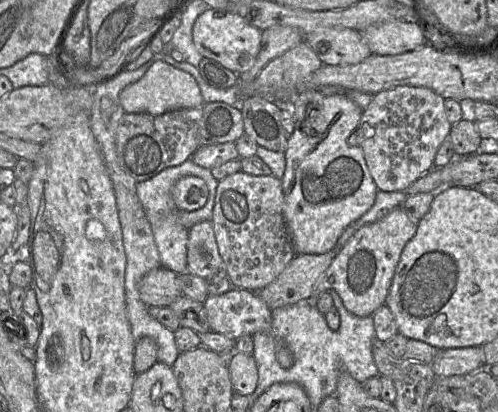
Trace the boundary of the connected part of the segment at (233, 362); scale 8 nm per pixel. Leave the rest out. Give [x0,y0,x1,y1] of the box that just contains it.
[228,352,258,396]

